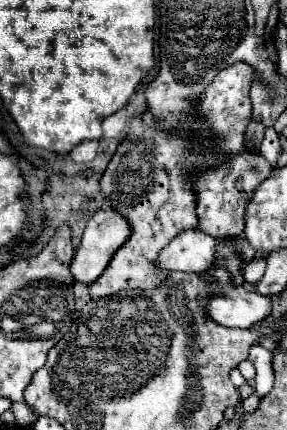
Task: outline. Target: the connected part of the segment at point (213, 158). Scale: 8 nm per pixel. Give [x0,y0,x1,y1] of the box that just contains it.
[90,62,254,296]

